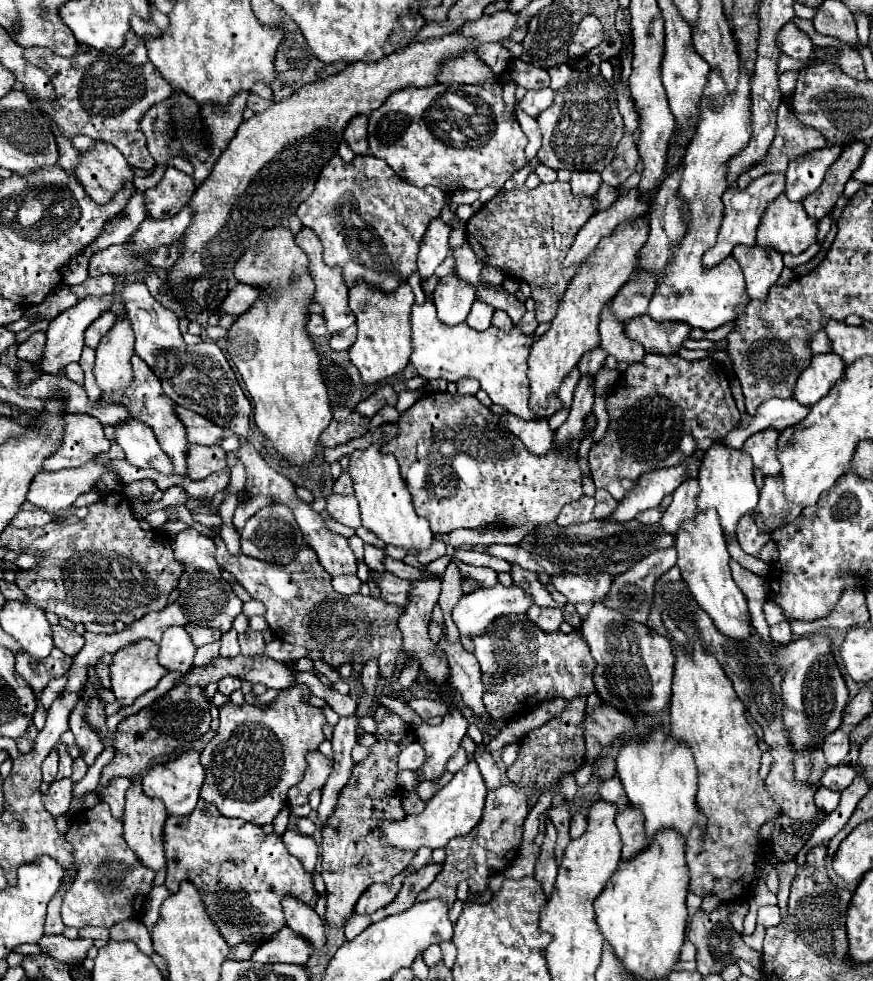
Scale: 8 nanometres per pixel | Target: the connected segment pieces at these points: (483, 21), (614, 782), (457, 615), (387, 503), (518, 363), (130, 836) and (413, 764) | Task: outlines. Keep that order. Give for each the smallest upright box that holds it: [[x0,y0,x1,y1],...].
[[461,8,519,44],[599,776,629,812],[453,586,531,636],[349,444,433,556],[410,300,533,418],[123,782,167,872],[399,742,425,770]]

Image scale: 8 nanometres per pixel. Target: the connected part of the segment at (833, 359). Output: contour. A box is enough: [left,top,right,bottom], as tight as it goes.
[793,354,845,406]

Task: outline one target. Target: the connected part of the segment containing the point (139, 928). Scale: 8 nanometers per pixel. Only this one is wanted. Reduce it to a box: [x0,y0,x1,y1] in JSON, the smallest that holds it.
[111,918,153,954]

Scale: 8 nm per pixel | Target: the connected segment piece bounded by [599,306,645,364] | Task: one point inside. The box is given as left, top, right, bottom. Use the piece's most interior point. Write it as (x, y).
(613, 340)

